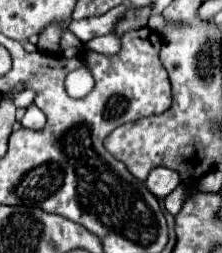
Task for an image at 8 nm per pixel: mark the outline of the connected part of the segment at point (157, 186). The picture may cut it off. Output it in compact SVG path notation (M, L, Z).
M153 169L151 175L147 177L145 185L147 189L155 195L155 197L167 197L177 185L181 183L181 177L177 171L171 171L171 169Z

